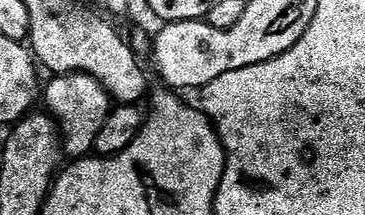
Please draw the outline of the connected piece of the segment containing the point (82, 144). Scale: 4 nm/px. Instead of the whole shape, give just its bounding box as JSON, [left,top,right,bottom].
[44,74,111,161]

